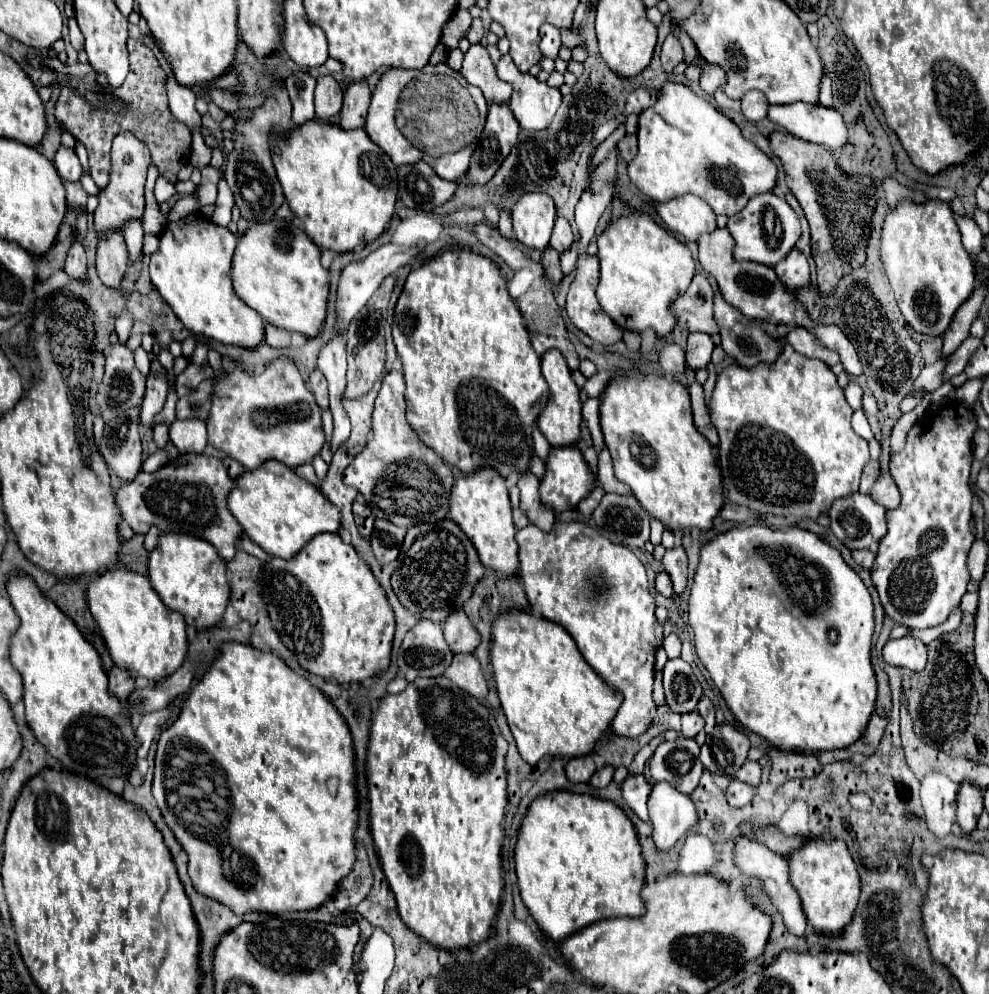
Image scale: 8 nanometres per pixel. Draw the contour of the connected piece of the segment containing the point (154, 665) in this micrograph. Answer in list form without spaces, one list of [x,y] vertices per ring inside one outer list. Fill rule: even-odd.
[[[113,568],[111,572],[105,572],[91,580],[87,588],[87,604],[95,618],[95,622],[101,628],[103,640],[107,644],[107,650],[115,662],[115,666],[125,668],[131,676],[147,676],[149,680],[157,682],[163,676],[171,676],[185,660],[187,656],[187,634],[185,634],[185,620],[179,612],[171,612],[165,608],[157,592],[153,590],[147,576],[141,576],[137,572],[125,570],[125,568]]]

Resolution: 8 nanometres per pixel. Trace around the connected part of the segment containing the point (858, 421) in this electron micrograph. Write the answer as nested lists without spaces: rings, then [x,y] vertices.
[[[861,408],[853,412],[853,418],[851,418],[851,426],[853,426],[853,430],[855,430],[859,436],[863,436],[865,440],[873,438],[871,426],[869,426],[869,422],[867,422],[867,416],[863,414],[863,410],[861,410]]]

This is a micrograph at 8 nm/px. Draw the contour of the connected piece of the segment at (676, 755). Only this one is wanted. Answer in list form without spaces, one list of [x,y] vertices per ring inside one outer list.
[[[679,736],[673,742],[661,742],[651,758],[651,776],[655,782],[669,782],[683,794],[691,794],[703,774],[699,746],[695,738]]]

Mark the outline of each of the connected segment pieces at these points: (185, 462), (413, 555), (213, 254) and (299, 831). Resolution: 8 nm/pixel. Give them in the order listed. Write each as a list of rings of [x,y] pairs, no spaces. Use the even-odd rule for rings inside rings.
[[[179,454],[175,460],[167,462],[165,466],[161,466],[155,472],[139,472],[137,478],[133,482],[125,482],[117,492],[117,504],[121,508],[121,518],[137,532],[137,534],[147,534],[151,526],[157,526],[161,532],[169,534],[169,532],[181,532],[181,534],[189,534],[201,540],[207,540],[209,544],[215,546],[215,550],[219,552],[219,556],[229,562],[235,552],[237,552],[237,542],[243,536],[243,528],[241,524],[237,524],[235,516],[229,512],[227,506],[227,494],[233,490],[235,480],[229,478],[227,468],[223,466],[221,458],[215,456],[207,456],[207,454]]]
[[[443,520],[437,524],[419,524],[407,530],[397,568],[391,574],[391,586],[407,610],[421,618],[443,622],[469,600],[473,586],[479,582],[483,572],[485,568],[479,562],[471,540],[453,520]]]
[[[203,218],[203,224],[199,220],[171,222],[167,230],[163,230],[159,242],[161,246],[153,252],[149,264],[151,282],[165,298],[165,302],[173,308],[177,318],[185,324],[185,328],[197,336],[205,336],[227,346],[241,346],[249,350],[259,348],[265,340],[265,322],[255,310],[251,310],[245,302],[241,302],[231,284],[231,262],[237,246],[237,236],[231,234],[227,228],[215,226],[209,218]]]
[[[237,642],[225,644],[217,662],[213,662],[203,680],[191,690],[189,698],[181,708],[179,718],[165,732],[161,732],[155,756],[153,796],[167,826],[173,830],[175,838],[189,856],[189,876],[193,880],[193,886],[201,894],[229,906],[237,914],[245,912],[281,914],[293,910],[297,912],[317,910],[319,906],[325,904],[325,900],[331,898],[339,882],[351,872],[355,864],[355,830],[359,810],[355,790],[355,752],[349,726],[345,724],[337,708],[309,680],[295,674],[279,656],[257,650],[249,644]]]

